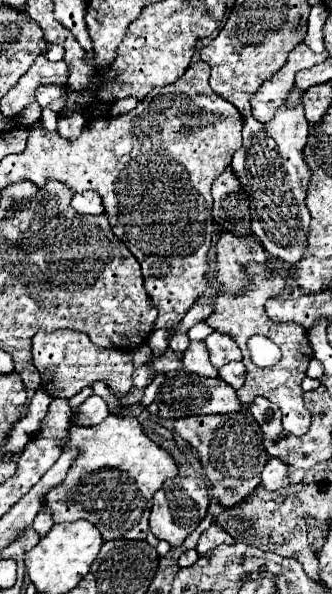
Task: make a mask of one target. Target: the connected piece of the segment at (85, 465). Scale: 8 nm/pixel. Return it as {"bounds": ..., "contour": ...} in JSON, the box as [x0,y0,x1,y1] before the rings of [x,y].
{"bounds":[44,414,178,540],"contour":[[[116,414],[106,416],[96,426],[70,424],[64,450],[72,450],[72,448],[78,450],[78,456],[74,458],[64,482],[50,488],[50,492],[44,496],[44,506],[50,508],[52,520],[54,522],[88,520],[102,532],[104,540],[116,540],[116,538],[144,540],[148,534],[148,514],[150,514],[152,494],[164,484],[166,478],[174,478],[178,474],[178,466],[174,458],[144,434],[138,418],[116,416]]]}

